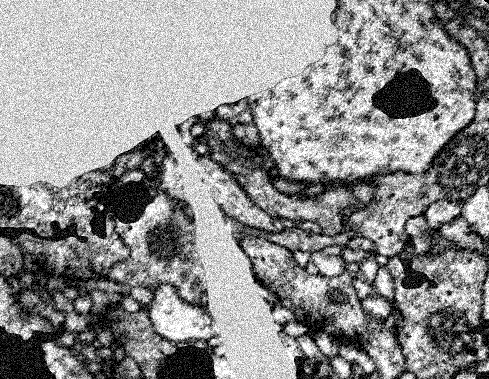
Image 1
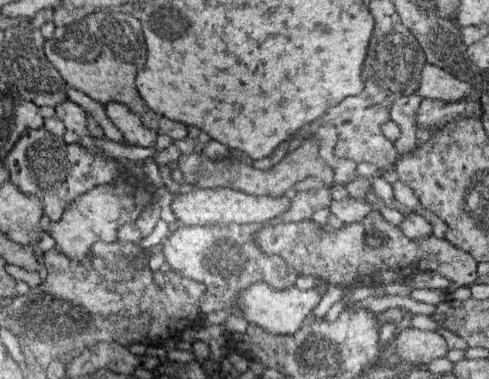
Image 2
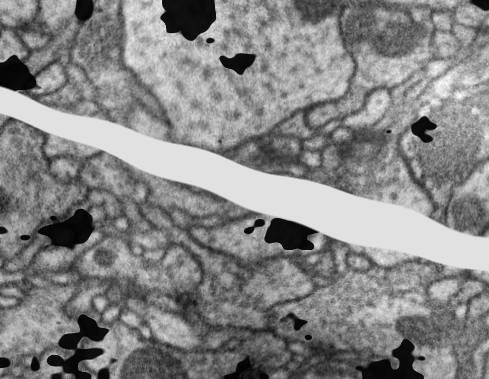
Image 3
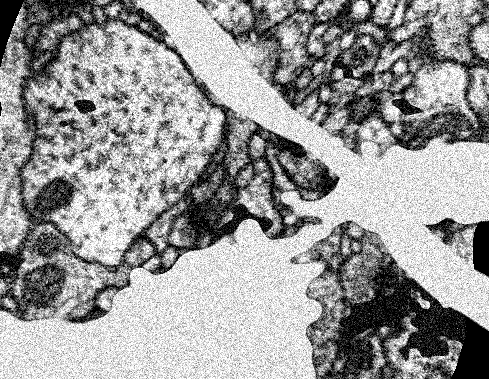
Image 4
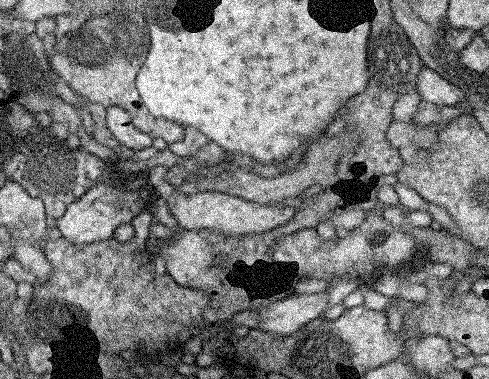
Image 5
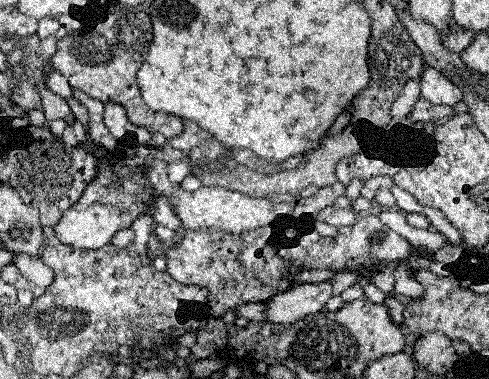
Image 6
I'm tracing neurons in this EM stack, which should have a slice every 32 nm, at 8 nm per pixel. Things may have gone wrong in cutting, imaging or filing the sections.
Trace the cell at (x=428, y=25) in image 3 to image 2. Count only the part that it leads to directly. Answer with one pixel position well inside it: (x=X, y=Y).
(x=79, y=4)

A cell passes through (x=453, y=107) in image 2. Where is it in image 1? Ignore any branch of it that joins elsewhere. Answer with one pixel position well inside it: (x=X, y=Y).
(x=457, y=230)

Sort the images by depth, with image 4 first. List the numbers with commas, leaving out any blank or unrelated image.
4, 3, 6, 5, 1, 2

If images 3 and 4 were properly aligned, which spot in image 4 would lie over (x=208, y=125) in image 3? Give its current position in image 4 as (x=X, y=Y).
(x=198, y=137)

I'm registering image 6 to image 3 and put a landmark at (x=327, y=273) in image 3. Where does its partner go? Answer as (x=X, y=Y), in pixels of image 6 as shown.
(x=155, y=253)

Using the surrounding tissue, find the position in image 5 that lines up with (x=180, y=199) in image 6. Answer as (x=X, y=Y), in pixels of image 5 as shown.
(x=179, y=201)

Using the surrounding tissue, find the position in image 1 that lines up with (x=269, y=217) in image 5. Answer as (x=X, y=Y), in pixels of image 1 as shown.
(x=258, y=219)

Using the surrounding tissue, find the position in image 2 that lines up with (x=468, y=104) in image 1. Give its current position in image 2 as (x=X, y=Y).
(x=362, y=14)

